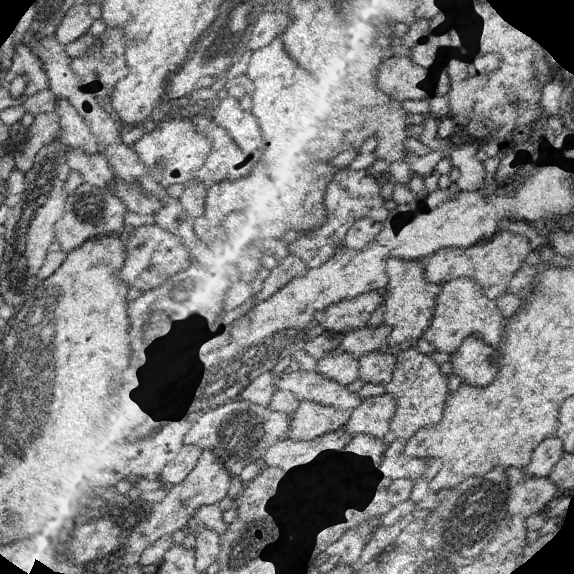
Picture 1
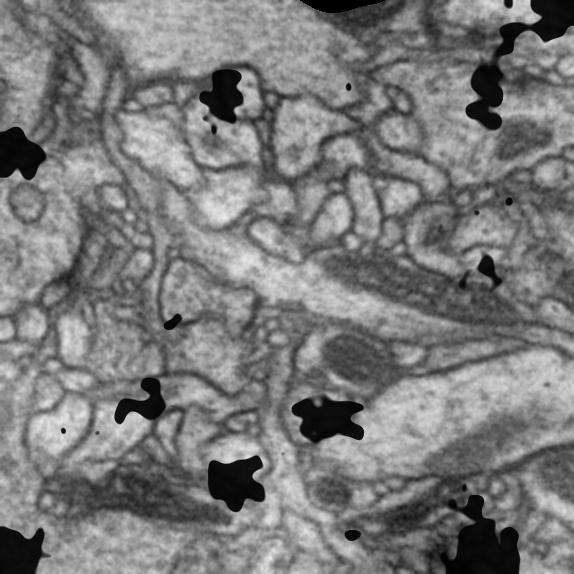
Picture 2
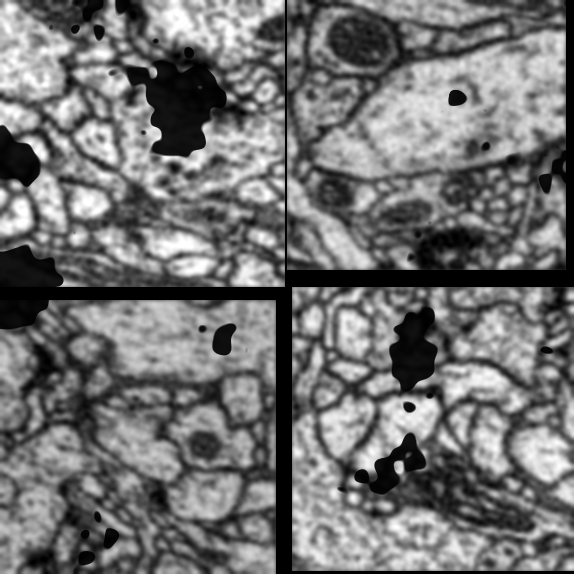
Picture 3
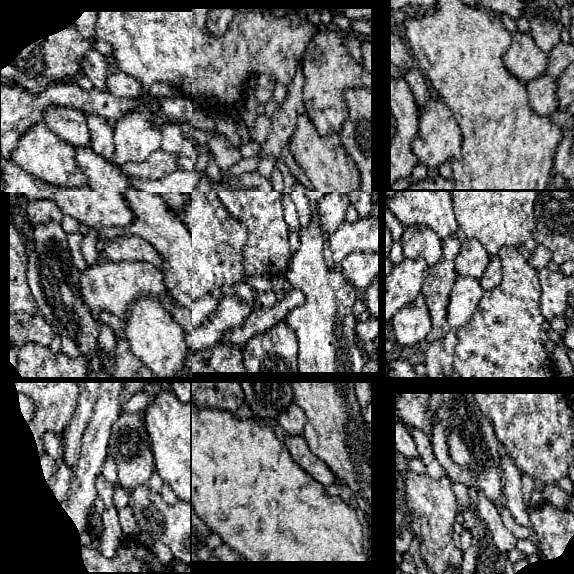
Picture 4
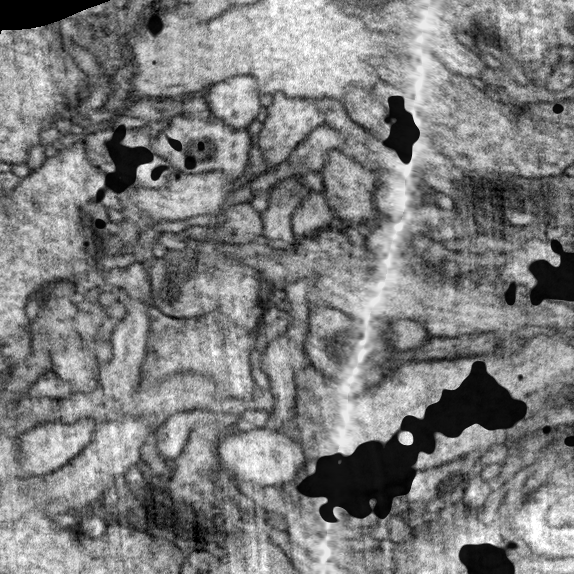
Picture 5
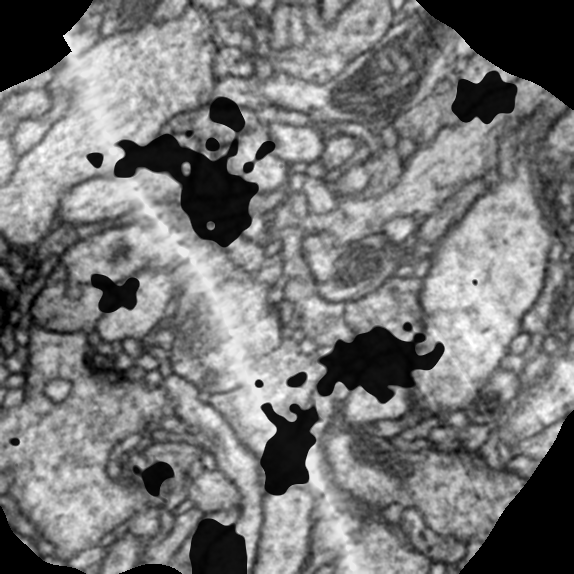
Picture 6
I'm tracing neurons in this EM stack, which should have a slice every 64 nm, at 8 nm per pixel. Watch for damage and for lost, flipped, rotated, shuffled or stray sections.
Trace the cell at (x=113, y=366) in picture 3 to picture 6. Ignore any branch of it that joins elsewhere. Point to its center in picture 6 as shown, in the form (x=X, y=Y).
(x=118, y=93)

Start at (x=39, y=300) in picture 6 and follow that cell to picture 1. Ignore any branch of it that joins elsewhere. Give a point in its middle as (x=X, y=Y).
(x=492, y=264)

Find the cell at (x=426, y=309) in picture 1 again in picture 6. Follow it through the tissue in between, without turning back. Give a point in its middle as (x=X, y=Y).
(x=142, y=300)

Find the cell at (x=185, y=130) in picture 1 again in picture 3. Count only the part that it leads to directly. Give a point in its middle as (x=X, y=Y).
(x=543, y=453)

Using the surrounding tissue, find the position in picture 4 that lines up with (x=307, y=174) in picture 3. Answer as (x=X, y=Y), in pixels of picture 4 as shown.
(x=141, y=407)

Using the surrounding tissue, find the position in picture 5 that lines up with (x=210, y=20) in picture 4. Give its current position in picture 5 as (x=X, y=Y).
(x=3, y=220)

